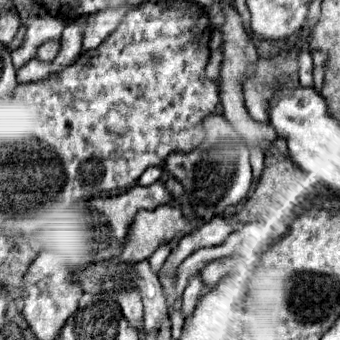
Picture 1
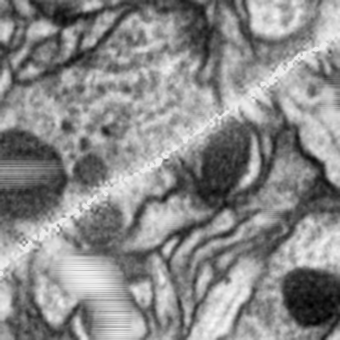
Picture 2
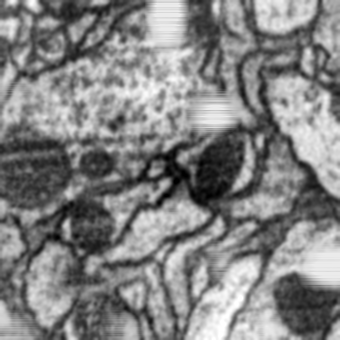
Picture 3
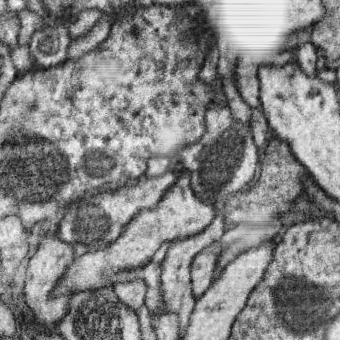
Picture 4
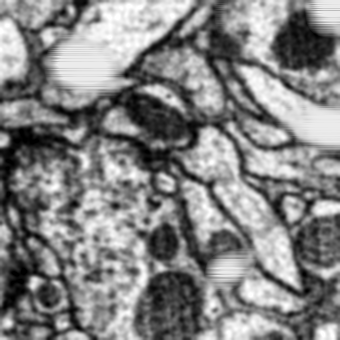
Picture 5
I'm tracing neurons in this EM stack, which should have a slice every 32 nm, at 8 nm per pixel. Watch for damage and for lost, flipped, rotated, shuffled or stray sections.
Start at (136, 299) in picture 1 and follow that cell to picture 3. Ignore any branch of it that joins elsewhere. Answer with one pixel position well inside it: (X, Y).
(134, 295)

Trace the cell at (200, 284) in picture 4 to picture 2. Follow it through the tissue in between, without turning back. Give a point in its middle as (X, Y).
(207, 272)

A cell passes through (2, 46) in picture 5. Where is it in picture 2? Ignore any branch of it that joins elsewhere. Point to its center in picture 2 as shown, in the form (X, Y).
(277, 4)

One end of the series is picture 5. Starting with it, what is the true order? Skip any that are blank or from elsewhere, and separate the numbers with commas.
5, 4, 3, 2, 1

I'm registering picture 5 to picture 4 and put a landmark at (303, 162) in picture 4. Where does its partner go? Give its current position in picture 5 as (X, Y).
(160, 37)

